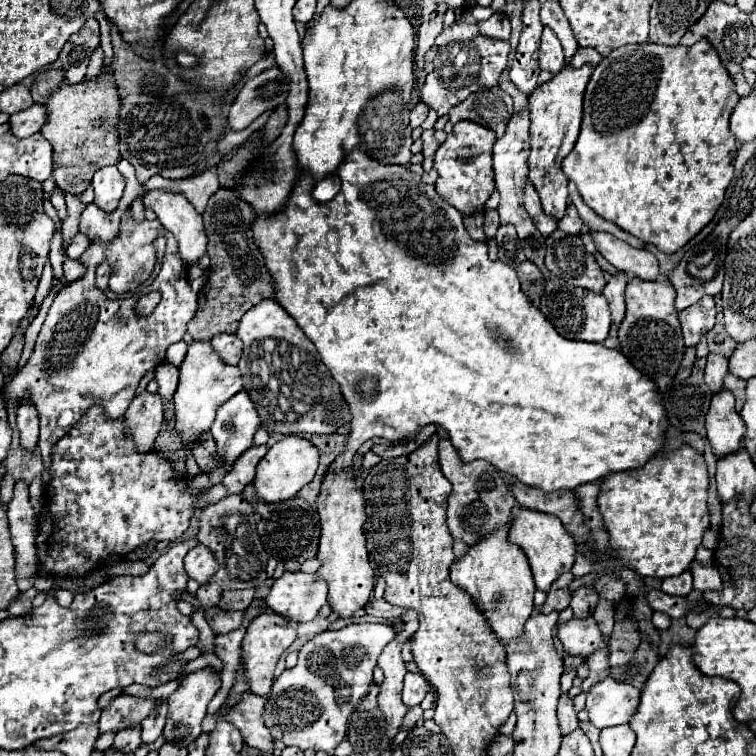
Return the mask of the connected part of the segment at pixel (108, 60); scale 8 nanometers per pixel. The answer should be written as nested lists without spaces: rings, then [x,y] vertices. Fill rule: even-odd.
[[[102,9],[94,14],[94,18],[99,22],[100,25],[100,45],[104,51],[103,66],[110,67],[113,61],[113,47],[110,38],[110,27],[106,19],[106,16]]]

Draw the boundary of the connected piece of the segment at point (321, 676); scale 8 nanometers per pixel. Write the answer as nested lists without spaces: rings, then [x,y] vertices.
[[[353,623],[343,629],[323,631],[309,639],[299,651],[299,663],[293,669],[285,669],[281,677],[275,679],[273,689],[269,693],[269,701],[263,713],[265,725],[269,727],[273,739],[281,739],[285,745],[295,745],[299,749],[315,749],[333,755],[335,747],[347,735],[349,715],[357,707],[357,703],[365,697],[373,683],[373,667],[377,665],[377,657],[383,647],[395,637],[395,629],[385,623]]]

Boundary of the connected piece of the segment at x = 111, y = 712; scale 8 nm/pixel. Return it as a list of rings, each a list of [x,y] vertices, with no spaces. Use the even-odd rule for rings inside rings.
[[[119,695],[103,709],[101,719],[99,719],[99,729],[101,729],[101,733],[121,731],[129,725],[141,723],[155,707],[157,707],[157,703],[153,699]]]

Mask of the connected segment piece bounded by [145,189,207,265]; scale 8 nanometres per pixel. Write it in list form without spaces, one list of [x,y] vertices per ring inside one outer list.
[[[155,189],[145,197],[145,207],[151,207],[161,225],[177,237],[183,261],[187,265],[197,263],[207,249],[207,235],[201,215],[187,197],[177,191]]]

